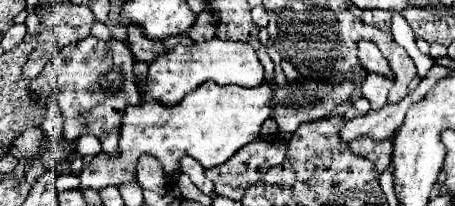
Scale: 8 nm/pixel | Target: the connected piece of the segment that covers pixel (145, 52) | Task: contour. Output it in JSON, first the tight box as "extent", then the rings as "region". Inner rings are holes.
{"extent":[127,26,165,64],"region":[[[127,26],[127,40],[129,40],[129,48],[135,56],[135,60],[143,60],[147,64],[151,64],[151,60],[155,60],[155,56],[161,56],[165,52],[161,42],[149,40],[141,28],[137,26]]]}

